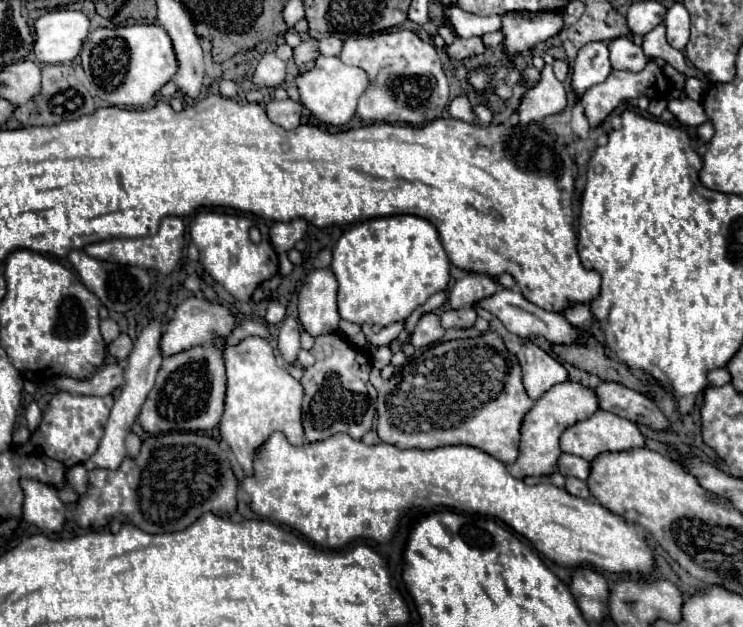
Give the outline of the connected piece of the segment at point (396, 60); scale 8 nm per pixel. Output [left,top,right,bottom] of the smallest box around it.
[339,29,449,125]

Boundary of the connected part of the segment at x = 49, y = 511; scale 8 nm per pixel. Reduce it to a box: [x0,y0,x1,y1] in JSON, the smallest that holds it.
[21,479,65,531]

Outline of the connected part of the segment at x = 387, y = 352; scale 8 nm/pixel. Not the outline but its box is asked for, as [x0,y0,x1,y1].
[375,347,393,369]

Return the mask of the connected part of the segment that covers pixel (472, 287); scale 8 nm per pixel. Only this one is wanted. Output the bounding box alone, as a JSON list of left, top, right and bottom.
[449,273,497,309]

